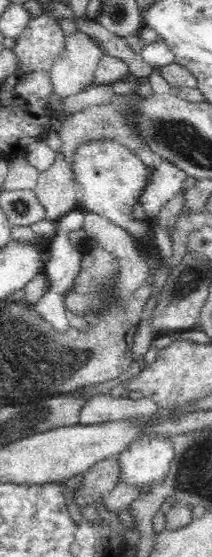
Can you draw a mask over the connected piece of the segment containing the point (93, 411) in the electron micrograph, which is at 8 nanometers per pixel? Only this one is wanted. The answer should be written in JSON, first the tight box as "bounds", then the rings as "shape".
{"bounds":[79,394,161,425],"shape":[[[101,394],[84,405],[79,423],[97,425],[110,421],[125,420],[131,415],[157,413],[160,409],[161,405],[150,397],[143,396],[135,400],[129,398],[128,394],[121,398],[112,398],[108,394]]]}

